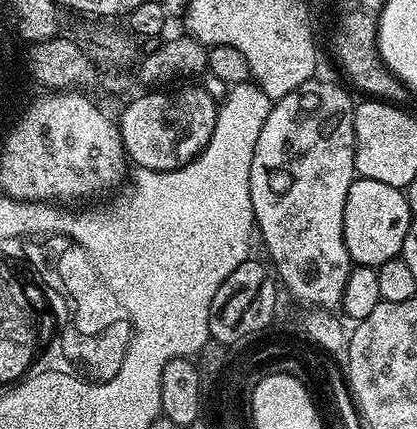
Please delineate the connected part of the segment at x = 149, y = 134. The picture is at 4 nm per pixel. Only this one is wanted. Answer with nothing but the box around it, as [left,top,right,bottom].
[119,84,218,171]

